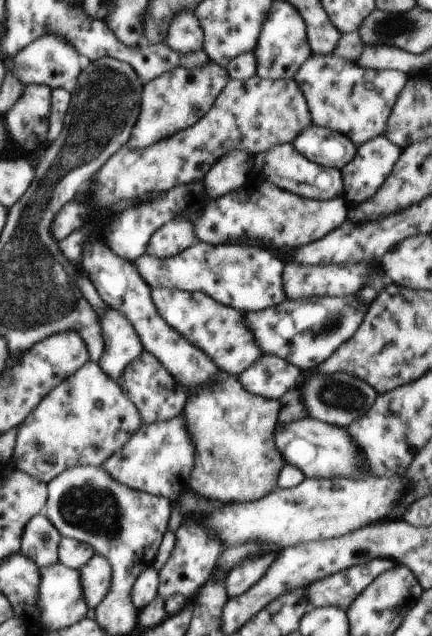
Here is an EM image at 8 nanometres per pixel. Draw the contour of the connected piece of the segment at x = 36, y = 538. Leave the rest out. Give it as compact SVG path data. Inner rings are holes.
M43 514L35 516L25 528L21 540L21 553L42 567L58 563L58 546L62 535L49 518Z

